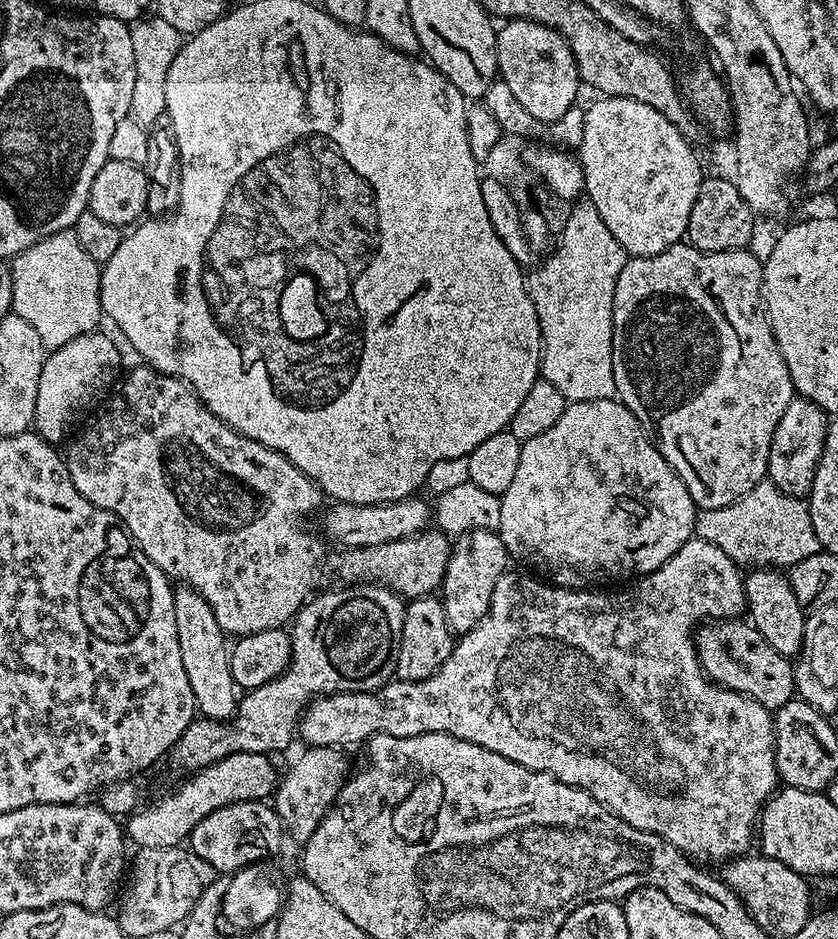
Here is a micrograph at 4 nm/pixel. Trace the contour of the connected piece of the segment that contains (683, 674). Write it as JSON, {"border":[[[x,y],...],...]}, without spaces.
{"border":[[[693,538],[685,542],[665,564],[658,566],[658,570],[621,587],[624,588],[621,592],[557,588],[555,584],[545,582],[535,575],[527,575],[509,570],[502,574],[502,578],[498,578],[498,586],[494,586],[494,594],[490,598],[490,610],[474,630],[463,633],[453,643],[450,658],[442,662],[442,666],[433,676],[425,680],[396,678],[374,692],[335,692],[333,696],[317,696],[305,708],[304,715],[300,718],[299,739],[304,739],[304,744],[311,747],[340,748],[344,744],[363,745],[378,732],[391,736],[417,736],[427,732],[450,734],[454,738],[486,746],[486,750],[494,750],[502,754],[502,758],[510,758],[510,762],[518,762],[518,766],[526,766],[532,772],[545,772],[570,786],[581,788],[592,795],[602,807],[610,809],[618,819],[625,820],[638,830],[660,836],[689,858],[700,862],[727,862],[745,855],[751,844],[753,847],[754,833],[757,831],[764,805],[772,799],[778,788],[774,716],[769,708],[762,706],[754,698],[712,683],[705,676],[700,659],[696,657],[694,639],[694,629],[701,622],[730,620],[745,611],[744,576],[735,561],[718,546]]]}

